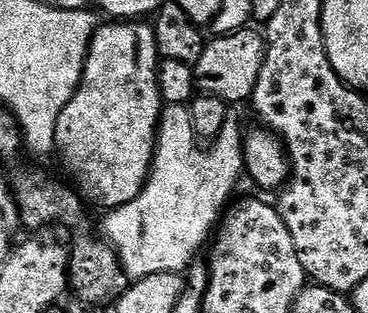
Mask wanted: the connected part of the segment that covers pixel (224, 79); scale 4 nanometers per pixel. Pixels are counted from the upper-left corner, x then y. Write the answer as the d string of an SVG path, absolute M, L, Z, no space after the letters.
M242 29L229 35L210 38L203 49L203 57L195 64L197 90L202 95L214 95L228 105L252 100L255 81L259 81L259 69L265 60L265 36L260 30Z

